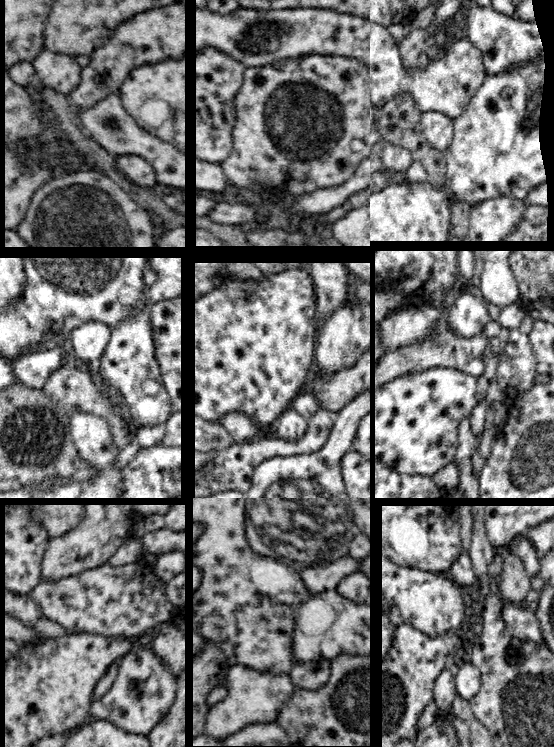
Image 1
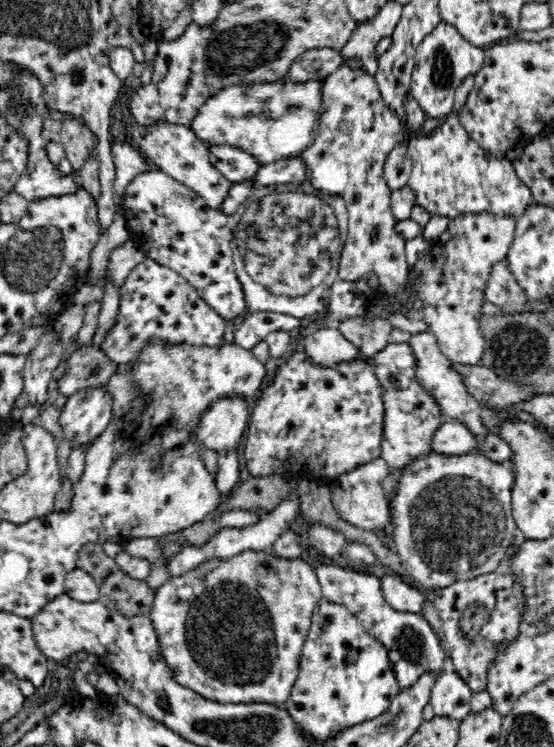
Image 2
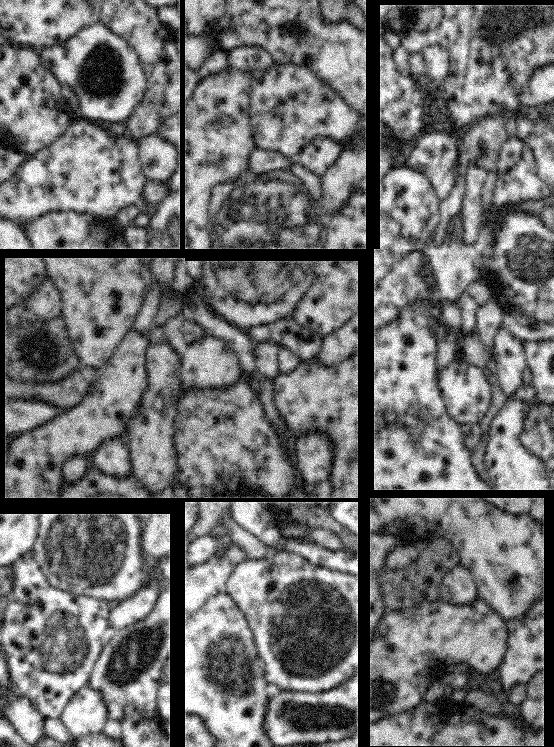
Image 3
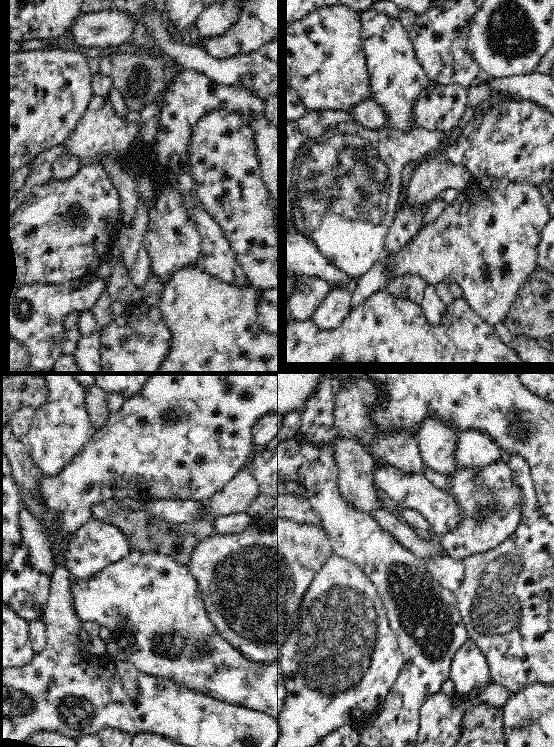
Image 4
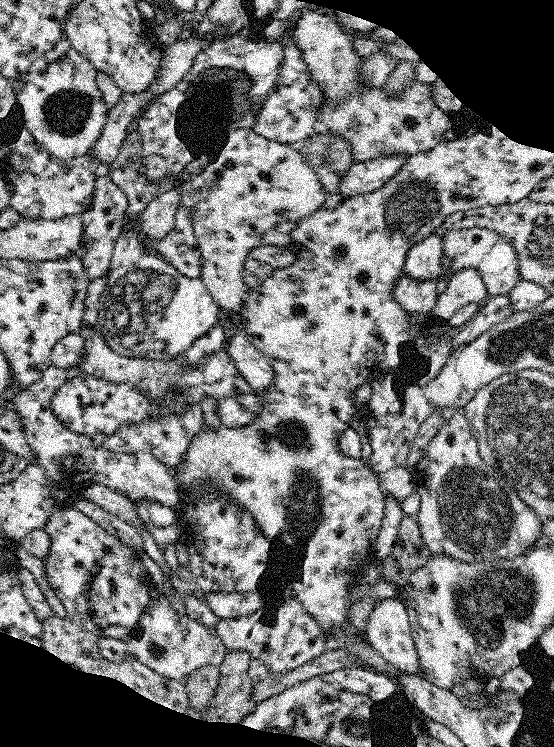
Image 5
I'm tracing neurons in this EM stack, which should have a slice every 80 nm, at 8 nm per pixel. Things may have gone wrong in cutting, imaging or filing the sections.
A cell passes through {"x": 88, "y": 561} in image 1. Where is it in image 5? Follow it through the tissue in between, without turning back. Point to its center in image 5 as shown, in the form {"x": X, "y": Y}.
{"x": 237, "y": 185}

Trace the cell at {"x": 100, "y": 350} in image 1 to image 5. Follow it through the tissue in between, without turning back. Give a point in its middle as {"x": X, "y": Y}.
{"x": 426, "y": 259}

